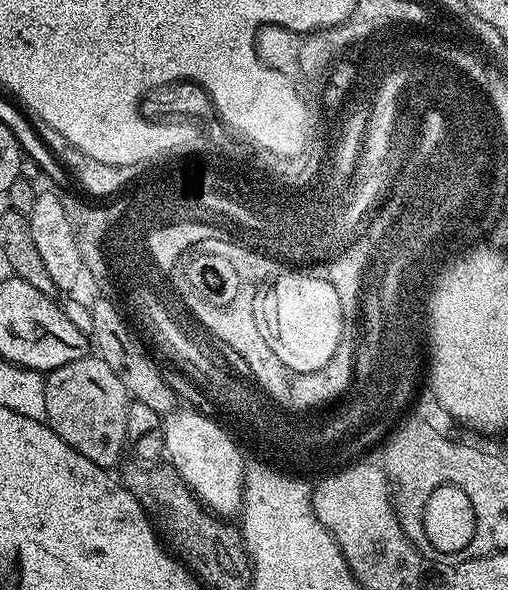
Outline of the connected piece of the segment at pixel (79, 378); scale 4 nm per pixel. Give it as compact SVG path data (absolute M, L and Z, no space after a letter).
M89 354L47 373L44 385L48 427L56 431L62 442L78 450L78 454L90 458L90 462L102 469L112 470L129 443L127 410L130 397L122 382L118 382L118 374L114 374L99 355Z

